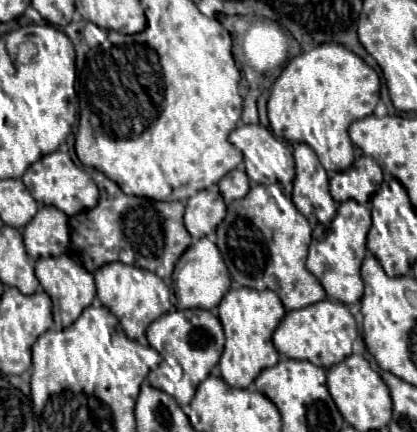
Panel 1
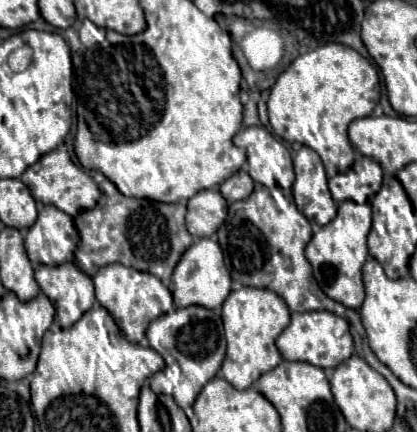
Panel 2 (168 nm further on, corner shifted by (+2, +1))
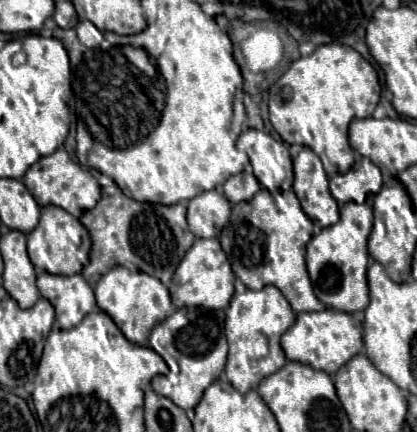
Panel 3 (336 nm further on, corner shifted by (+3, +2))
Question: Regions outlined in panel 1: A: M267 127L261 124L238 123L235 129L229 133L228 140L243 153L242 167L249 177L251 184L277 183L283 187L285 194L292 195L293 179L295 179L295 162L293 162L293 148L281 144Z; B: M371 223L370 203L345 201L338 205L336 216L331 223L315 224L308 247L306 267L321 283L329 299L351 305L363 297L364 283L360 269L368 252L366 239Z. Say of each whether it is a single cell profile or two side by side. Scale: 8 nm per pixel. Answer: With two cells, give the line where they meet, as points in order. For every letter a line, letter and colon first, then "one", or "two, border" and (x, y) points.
A: one
B: one

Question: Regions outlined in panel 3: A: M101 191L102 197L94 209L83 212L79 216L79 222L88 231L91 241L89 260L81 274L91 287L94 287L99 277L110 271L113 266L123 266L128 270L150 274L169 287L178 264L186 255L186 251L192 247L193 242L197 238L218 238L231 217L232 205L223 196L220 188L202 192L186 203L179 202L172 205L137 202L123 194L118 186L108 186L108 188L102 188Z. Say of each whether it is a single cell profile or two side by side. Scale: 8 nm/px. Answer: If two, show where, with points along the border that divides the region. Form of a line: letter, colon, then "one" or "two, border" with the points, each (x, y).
A: two, border (186, 203), (185, 217), (187, 225), (197, 237)

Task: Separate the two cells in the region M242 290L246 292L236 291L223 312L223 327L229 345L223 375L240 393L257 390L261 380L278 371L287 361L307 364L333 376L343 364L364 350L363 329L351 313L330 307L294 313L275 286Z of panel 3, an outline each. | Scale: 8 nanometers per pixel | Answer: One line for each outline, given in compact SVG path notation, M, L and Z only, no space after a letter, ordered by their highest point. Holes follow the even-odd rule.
M275 286L242 290L246 292L240 294L240 291L236 291L228 308L223 312L223 327L229 345L223 375L238 392L246 393L257 390L261 380L286 364L287 358L282 351L280 339L294 325L297 313L294 313L288 300Z
M327 307L320 311L297 313L294 325L290 326L280 339L287 361L300 362L322 370L333 376L343 364L364 350L363 329L351 313Z

